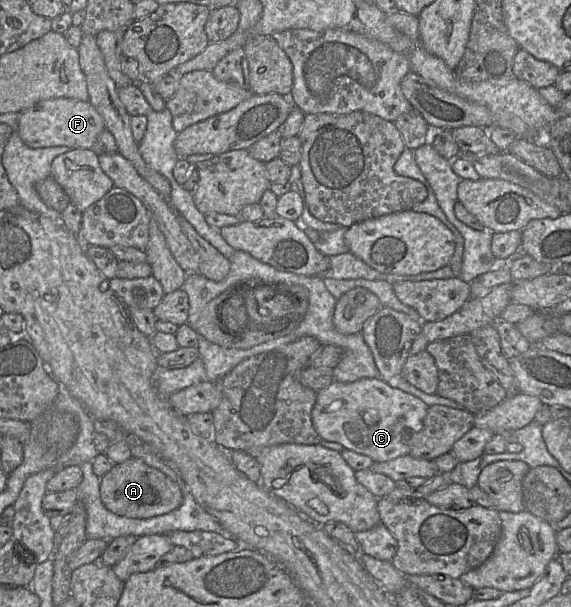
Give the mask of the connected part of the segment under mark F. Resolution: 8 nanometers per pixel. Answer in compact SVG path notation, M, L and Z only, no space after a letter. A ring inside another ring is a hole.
M53 98L38 102L19 112L18 131L22 141L31 148L67 146L91 149L105 129L104 121L89 101Z

